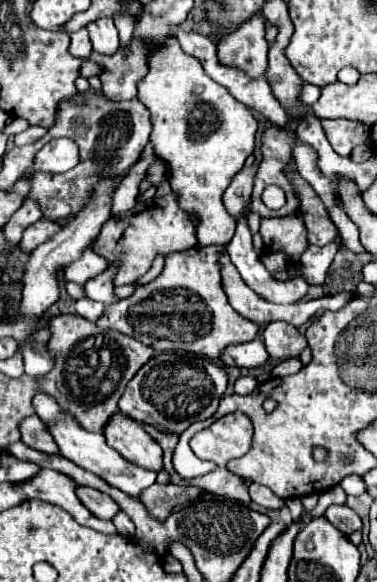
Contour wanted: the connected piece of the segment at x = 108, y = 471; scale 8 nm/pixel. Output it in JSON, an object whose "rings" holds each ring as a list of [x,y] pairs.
{"rings":[[[38,391],[34,395],[32,403],[34,403],[32,407],[34,407],[36,415],[44,421],[46,429],[54,437],[54,441],[56,441],[56,445],[60,449],[60,455],[64,455],[66,459],[70,459],[76,465],[80,465],[82,469],[86,469],[86,471],[102,477],[106,483],[110,483],[112,487],[128,493],[134,499],[138,499],[140,493],[144,489],[148,489],[148,485],[152,485],[156,481],[156,473],[150,473],[150,471],[146,471],[146,469],[142,469],[142,467],[126,461],[116,449],[112,449],[112,447],[106,445],[106,437],[102,433],[90,433],[90,431],[86,431],[68,413],[60,411],[60,405],[50,395]]]}

